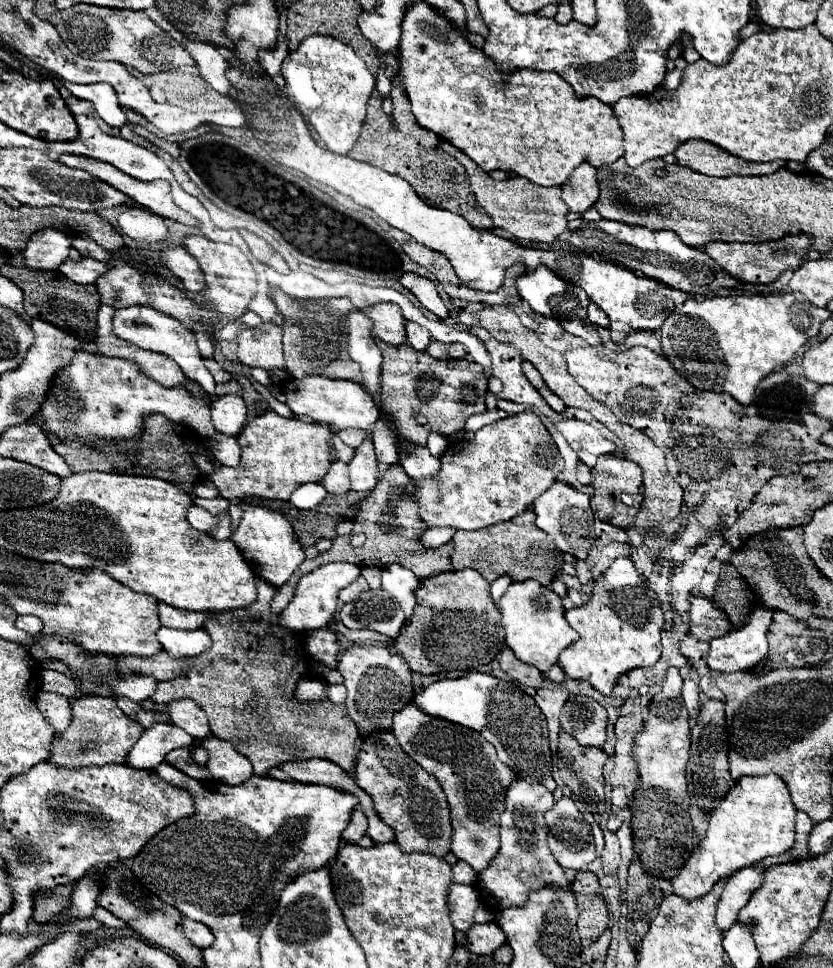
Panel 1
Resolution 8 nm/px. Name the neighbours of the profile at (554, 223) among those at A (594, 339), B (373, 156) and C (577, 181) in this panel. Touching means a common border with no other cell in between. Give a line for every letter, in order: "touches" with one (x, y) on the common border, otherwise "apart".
A: apart
B: touches (469, 183)
C: touches (564, 200)

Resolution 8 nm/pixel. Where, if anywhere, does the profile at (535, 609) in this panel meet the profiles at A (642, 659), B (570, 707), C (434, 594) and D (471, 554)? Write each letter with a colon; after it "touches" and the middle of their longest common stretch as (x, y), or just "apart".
A: touches (571, 628)
B: apart
C: touches (502, 624)
D: touches (532, 579)

